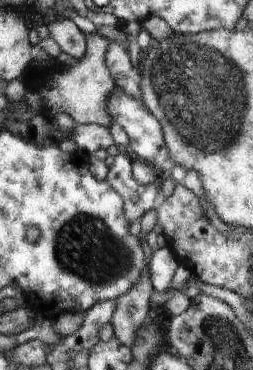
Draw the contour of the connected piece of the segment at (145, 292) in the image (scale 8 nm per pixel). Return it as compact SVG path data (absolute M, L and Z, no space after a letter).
M150 269L143 272L143 280L135 284L126 295L116 300L115 310L110 323L114 328L114 335L123 346L133 346L135 332L142 327L149 314L149 298L152 293Z

